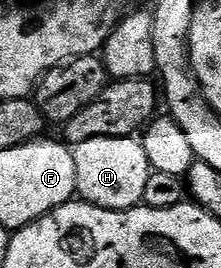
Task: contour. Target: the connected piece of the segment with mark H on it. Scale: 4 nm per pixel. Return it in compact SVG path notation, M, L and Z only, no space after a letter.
M103 137L102 139L86 139L86 143L78 143L72 149L74 155L74 171L76 172L76 191L81 201L89 201L103 209L135 209L141 204L146 191L146 179L154 172L146 159L143 140L136 137Z

